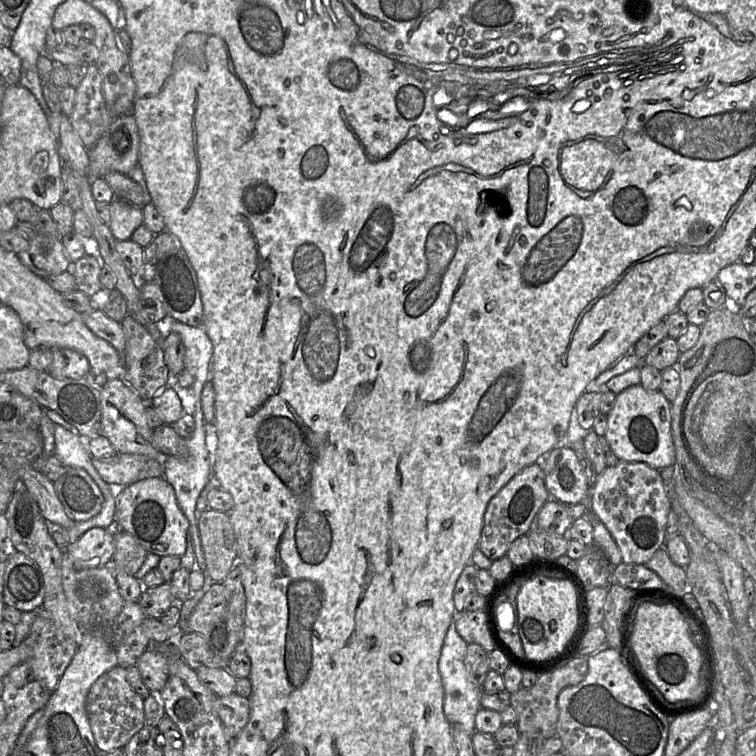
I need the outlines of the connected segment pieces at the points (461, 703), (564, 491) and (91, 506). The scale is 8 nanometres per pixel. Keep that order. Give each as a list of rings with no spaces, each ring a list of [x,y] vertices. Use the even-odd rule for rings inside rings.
[[[450,623],[446,632],[438,661],[438,669],[444,689],[443,712],[451,725],[459,725],[466,733],[475,732],[475,716],[481,709],[482,688],[477,687],[470,679],[465,667],[467,643],[458,634],[455,623]]]
[[[562,444],[549,451],[540,462],[545,474],[545,485],[551,499],[564,504],[586,502],[591,511],[592,488],[588,489],[588,478],[580,464],[579,456],[572,447]]]
[[[69,467],[54,482],[54,487],[65,512],[74,522],[86,521],[101,511],[104,496],[84,469]]]

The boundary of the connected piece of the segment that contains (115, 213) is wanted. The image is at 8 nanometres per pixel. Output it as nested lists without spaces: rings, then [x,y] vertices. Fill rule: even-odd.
[[[120,198],[110,203],[110,229],[116,240],[129,240],[133,232],[143,223],[143,208],[133,206]]]

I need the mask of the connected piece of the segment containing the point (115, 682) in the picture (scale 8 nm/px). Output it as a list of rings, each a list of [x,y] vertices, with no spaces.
[[[116,666],[91,686],[86,711],[96,745],[103,753],[123,747],[140,731],[145,724],[144,698],[137,694],[127,680],[127,670]]]

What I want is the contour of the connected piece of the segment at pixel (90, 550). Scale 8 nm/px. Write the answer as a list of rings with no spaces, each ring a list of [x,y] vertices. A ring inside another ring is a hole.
[[[94,527],[86,531],[65,550],[76,570],[112,566],[114,530]]]

